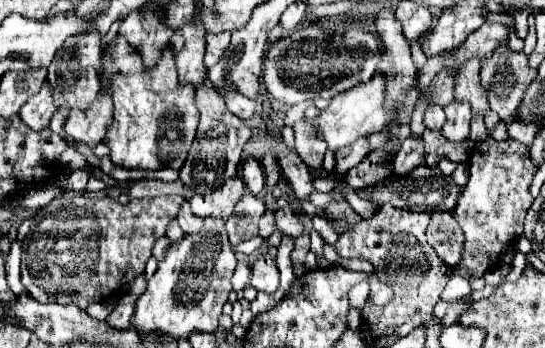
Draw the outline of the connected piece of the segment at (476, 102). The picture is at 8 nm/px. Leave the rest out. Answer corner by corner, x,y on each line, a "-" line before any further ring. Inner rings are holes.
472,57
470,61
466,61
458,75
456,75
456,89
454,89
454,97
458,101
468,101
472,105
472,111
488,111
488,99
486,99
486,91
480,85
480,61
476,57

